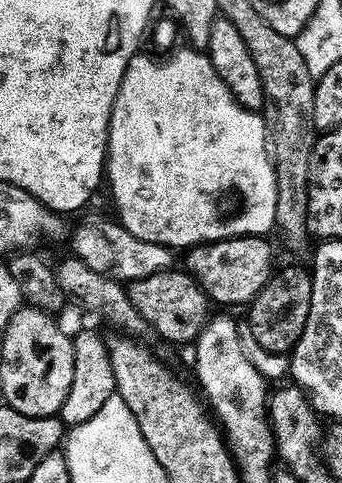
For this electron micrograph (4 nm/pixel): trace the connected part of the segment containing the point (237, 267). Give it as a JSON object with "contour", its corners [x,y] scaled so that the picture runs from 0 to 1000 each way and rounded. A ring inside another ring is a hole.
{"contour":[[[699,487],[693,495],[640,495],[635,503],[599,503],[547,513],[535,551],[564,569],[611,621],[632,627],[705,627],[722,631],[778,590],[801,565],[795,511],[781,493],[757,487]]]}

